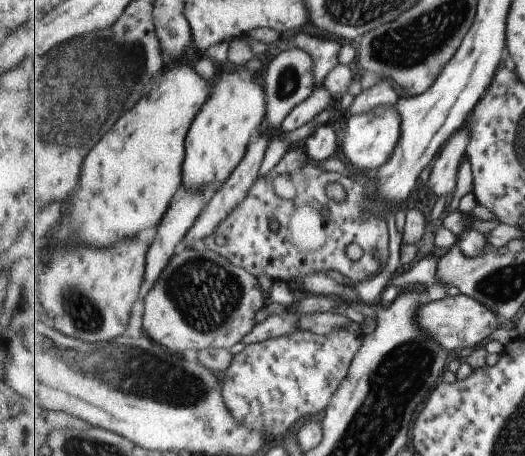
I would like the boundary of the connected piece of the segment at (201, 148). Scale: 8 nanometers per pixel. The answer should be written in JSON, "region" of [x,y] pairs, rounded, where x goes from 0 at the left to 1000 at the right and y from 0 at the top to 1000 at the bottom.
{"region":[[[442,158],[415,175],[404,215],[385,232],[385,246],[377,246],[377,259],[358,285],[349,408],[396,425],[400,412],[415,410],[440,388],[463,355],[484,289],[507,259],[507,215],[510,202],[503,202],[488,175],[465,175],[457,162]]]}

